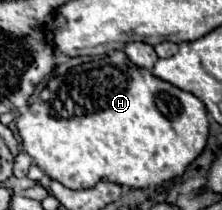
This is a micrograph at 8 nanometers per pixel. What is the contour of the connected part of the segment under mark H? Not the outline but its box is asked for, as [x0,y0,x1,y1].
[16,50,206,190]

